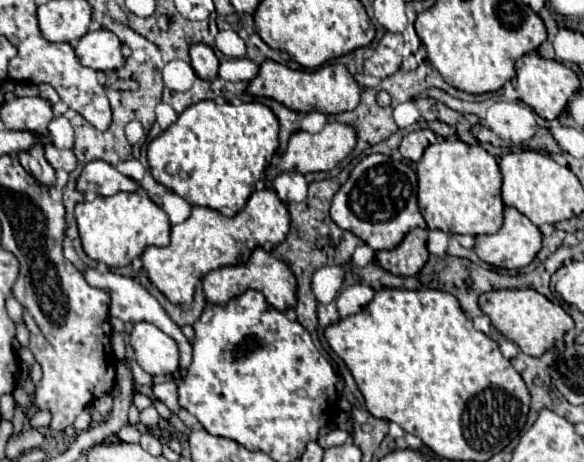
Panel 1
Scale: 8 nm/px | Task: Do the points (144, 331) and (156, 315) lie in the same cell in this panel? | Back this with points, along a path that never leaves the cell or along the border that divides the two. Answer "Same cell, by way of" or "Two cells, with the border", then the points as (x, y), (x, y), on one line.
Two cells, with the border (128, 330), (133, 329), (138, 322), (143, 321), (159, 326), (160, 330), (171, 336), (176, 341), (176, 344), (178, 344), (180, 349), (180, 367)

